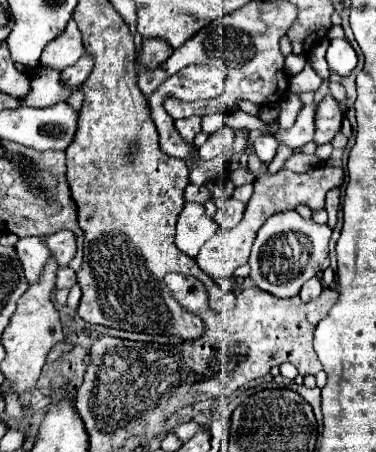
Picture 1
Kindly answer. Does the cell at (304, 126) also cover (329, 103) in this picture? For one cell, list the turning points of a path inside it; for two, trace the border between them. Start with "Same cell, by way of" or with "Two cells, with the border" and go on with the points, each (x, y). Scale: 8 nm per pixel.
Two cells, with the border (313, 141), (315, 132), (315, 107)

